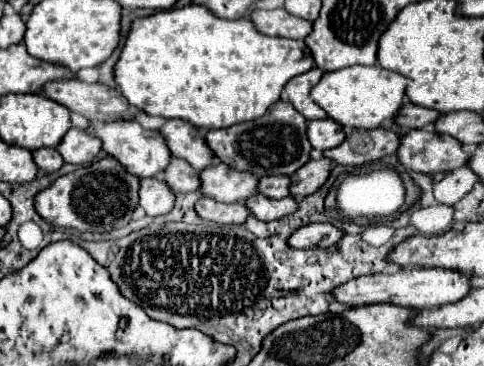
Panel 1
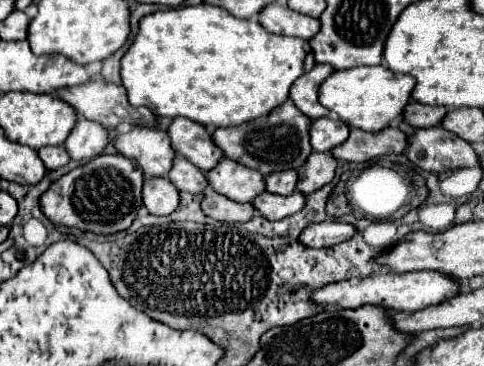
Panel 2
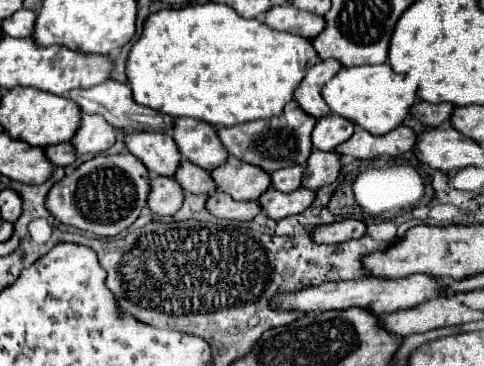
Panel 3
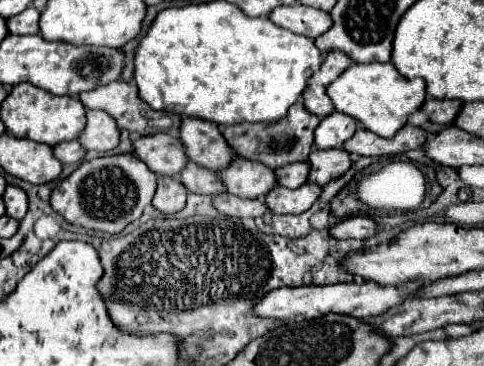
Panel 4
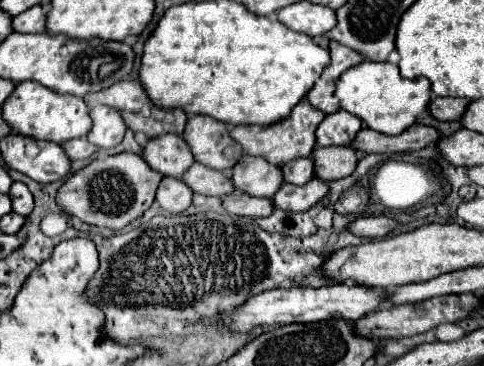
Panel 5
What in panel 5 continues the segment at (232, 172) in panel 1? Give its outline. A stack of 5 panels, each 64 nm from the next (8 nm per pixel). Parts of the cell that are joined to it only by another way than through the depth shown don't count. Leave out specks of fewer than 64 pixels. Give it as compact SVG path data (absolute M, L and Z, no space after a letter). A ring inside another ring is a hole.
M246 154L240 158L236 168L232 168L232 184L250 196L272 198L276 188L284 184L284 176L280 176L280 168L274 164Z

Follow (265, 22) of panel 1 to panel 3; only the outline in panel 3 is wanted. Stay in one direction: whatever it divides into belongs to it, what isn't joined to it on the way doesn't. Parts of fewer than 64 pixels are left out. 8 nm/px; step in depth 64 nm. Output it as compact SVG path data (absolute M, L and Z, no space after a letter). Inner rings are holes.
M286 4L270 8L266 12L266 24L276 30L300 34L312 40L324 30L324 16L316 16L314 12L304 12L292 4Z

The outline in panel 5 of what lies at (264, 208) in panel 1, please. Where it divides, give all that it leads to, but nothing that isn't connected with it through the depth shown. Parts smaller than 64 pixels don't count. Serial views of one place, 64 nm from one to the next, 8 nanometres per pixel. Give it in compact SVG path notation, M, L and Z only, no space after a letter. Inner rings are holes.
M312 178L304 186L282 184L282 188L274 196L274 206L290 212L304 212L318 204L328 194L328 182Z

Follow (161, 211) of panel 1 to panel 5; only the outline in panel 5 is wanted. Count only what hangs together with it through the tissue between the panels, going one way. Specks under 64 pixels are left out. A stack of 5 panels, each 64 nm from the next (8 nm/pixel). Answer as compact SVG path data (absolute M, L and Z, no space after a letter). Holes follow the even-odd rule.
M164 178L160 182L160 186L158 186L156 202L166 212L180 214L192 204L192 196L194 196L194 192L182 180L178 180L178 178Z

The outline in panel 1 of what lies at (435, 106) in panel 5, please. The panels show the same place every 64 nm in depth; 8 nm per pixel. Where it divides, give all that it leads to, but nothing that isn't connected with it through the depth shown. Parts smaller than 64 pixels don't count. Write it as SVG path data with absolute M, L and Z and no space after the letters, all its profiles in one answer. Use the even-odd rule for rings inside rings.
M404 104L396 116L396 124L402 128L430 128L440 118L440 112L432 112L432 108L424 108L418 104Z

